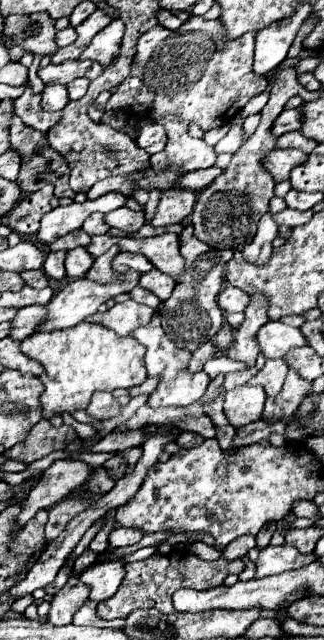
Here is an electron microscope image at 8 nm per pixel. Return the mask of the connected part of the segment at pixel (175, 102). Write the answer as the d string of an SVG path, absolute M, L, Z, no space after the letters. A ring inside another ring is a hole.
M192 16L176 32L154 26L140 36L130 76L110 96L102 122L132 138L138 137L136 126L142 118L154 118L166 126L168 144L152 156L154 170L170 168L172 164L184 164L186 172L214 166L218 154L204 140L188 134L188 122L196 122L204 132L228 124L232 120L228 116L242 110L250 98L266 90L266 78L254 76L252 70L254 36L254 32L246 32L226 42L220 34L220 20L204 20L202 16ZM208 62L220 62L220 72L210 68ZM130 80L134 80L134 84L126 88Z

